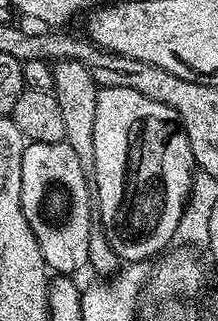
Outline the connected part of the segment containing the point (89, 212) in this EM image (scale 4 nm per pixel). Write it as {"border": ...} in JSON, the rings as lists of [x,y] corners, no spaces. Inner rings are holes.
{"border":[[[32,142],[26,143],[25,153],[23,154],[23,182],[21,183],[21,201],[23,202],[23,214],[27,218],[27,222],[31,226],[31,230],[35,234],[35,238],[39,242],[39,250],[45,259],[46,269],[52,270],[57,274],[73,274],[69,272],[77,272],[81,267],[89,264],[88,247],[91,246],[91,230],[95,226],[95,196],[91,191],[91,180],[85,174],[83,167],[79,164],[78,155],[72,150],[71,146],[66,142],[52,144],[51,142]]]}

